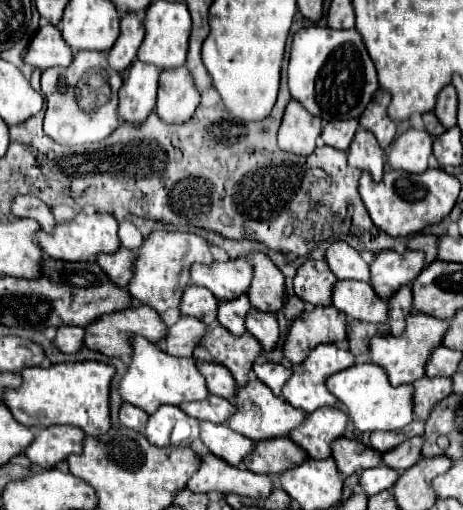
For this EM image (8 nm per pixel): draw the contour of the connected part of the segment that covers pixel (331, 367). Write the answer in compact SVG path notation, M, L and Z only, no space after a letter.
M319 345L315 349L309 351L307 359L299 365L297 371L293 371L293 377L287 381L287 385L283 387L283 397L297 409L303 409L305 413L313 413L315 409L321 407L337 407L339 401L337 397L325 387L325 381L333 375L339 373L347 367L351 367L355 363L355 355L347 349L339 349L337 345Z

